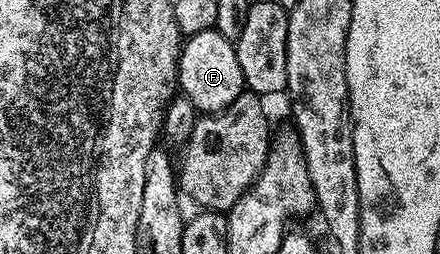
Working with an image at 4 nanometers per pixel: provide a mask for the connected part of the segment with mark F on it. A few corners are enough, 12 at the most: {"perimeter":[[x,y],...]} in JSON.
{"perimeter":[[216,28],[178,54],[178,85],[199,114],[244,91],[235,42]]}

